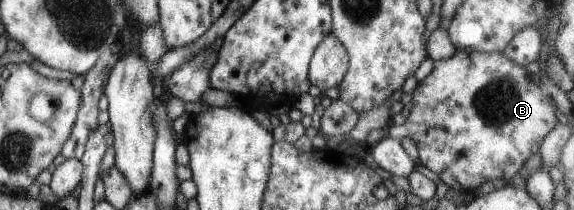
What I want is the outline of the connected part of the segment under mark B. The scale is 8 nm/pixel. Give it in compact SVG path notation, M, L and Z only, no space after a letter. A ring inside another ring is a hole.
M459 49L457 52L445 60L434 61L434 67L424 80L419 81L417 87L414 89L412 98L412 107L409 116L405 119L405 123L400 126L393 125L388 130L388 136L394 139L400 140L409 136L413 139L413 142L417 145L419 160L423 166L429 168L429 170L435 172L440 180L443 180L447 184L450 191L461 191L462 193L470 193L476 191L479 186L484 182L493 179L499 179L504 182L509 181L516 173L524 172L524 164L526 160L531 156L539 152L540 145L543 139L551 132L558 123L555 114L555 106L551 97L547 97L539 87L540 83L537 83L531 78L527 72L526 67L520 64L515 64L509 57L505 56L503 51L497 51L492 53L480 53L471 52L465 49Z

